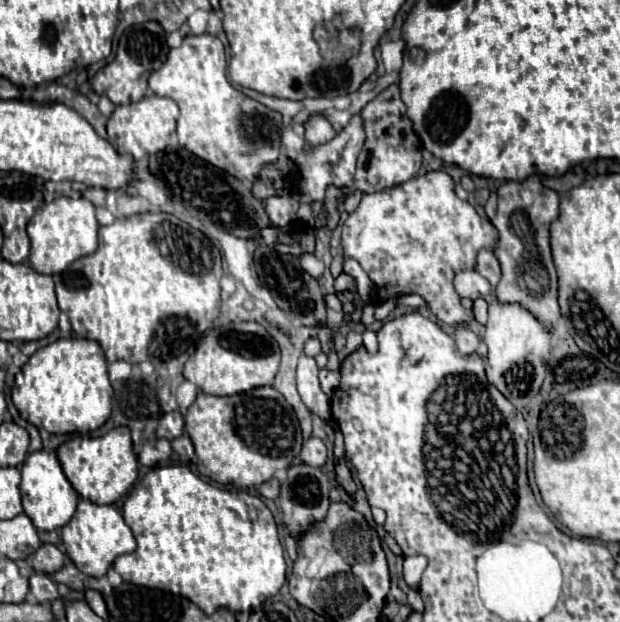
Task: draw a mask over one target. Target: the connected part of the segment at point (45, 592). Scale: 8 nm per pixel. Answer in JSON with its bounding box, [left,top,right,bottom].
[30,573,58,603]

